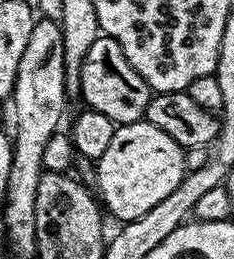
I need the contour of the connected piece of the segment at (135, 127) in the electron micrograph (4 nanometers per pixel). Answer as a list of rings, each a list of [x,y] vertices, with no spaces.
[[[145,121],[116,126],[112,143],[106,147],[105,153],[101,153],[94,167],[98,198],[106,214],[119,219],[120,224],[149,213],[153,205],[161,205],[188,173],[185,149],[177,145],[169,133],[161,133],[161,129]]]

